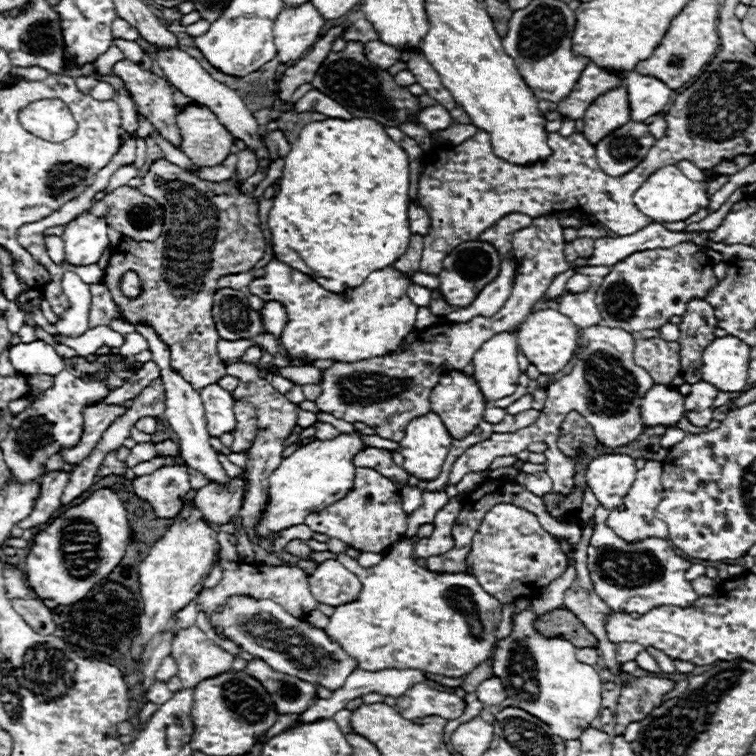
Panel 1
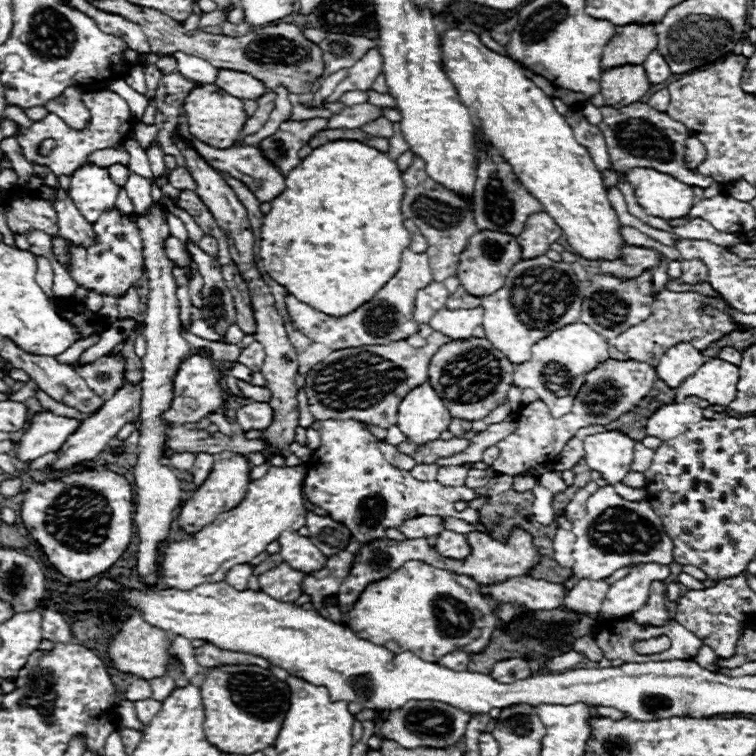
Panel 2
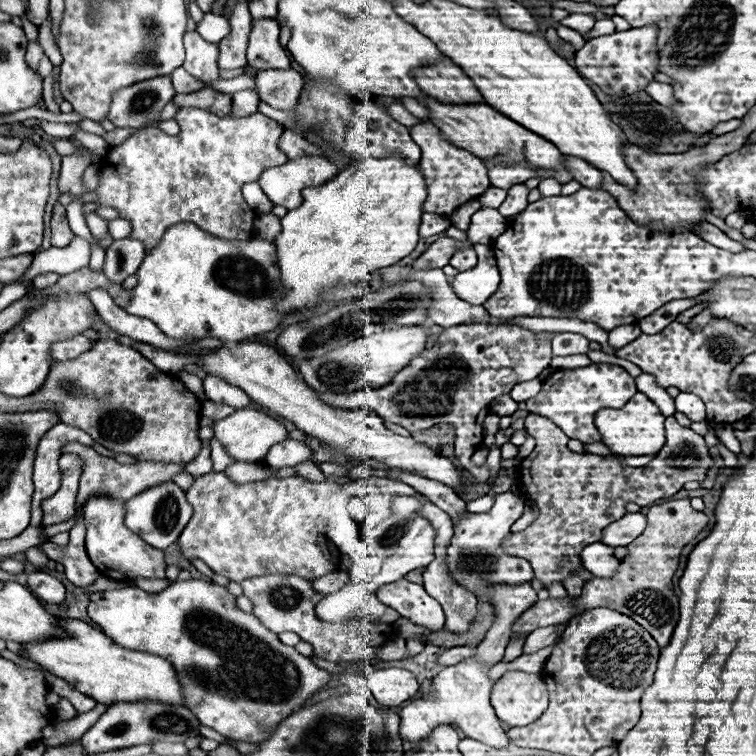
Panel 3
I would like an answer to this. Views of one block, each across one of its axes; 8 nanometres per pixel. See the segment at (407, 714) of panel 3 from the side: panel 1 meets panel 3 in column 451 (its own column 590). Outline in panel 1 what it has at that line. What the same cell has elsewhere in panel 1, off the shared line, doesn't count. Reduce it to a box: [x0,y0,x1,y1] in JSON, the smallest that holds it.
[494,610,602,742]

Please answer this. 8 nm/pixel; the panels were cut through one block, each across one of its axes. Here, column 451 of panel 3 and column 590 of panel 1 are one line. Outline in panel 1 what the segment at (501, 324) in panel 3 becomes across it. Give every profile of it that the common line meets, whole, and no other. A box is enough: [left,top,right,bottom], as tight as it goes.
[448,326,654,494]

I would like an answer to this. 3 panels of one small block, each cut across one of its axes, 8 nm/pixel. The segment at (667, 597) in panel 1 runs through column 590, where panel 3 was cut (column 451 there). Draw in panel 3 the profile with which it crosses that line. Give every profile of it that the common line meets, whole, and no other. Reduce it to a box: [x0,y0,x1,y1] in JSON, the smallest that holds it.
[446,492,534,602]

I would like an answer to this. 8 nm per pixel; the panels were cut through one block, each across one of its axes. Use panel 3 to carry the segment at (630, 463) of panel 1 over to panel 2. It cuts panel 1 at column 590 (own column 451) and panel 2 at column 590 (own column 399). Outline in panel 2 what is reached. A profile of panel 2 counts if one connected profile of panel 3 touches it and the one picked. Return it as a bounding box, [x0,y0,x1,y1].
[584,430,634,484]

